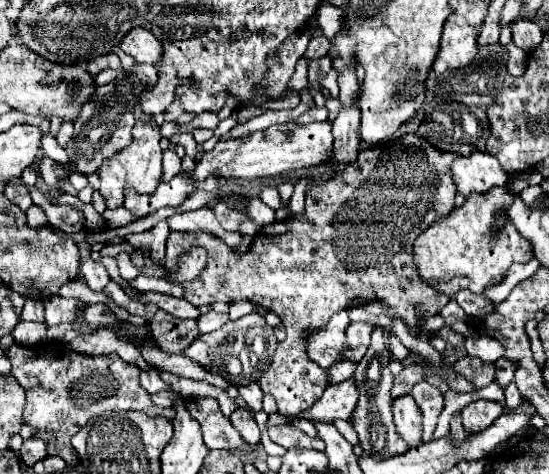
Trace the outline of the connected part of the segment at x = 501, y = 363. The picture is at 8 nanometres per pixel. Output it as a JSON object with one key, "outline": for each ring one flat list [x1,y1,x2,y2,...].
{"outline":[[499,358,495,362,495,382,501,386,501,388,507,388,511,382,513,382,513,364,505,358]]}

